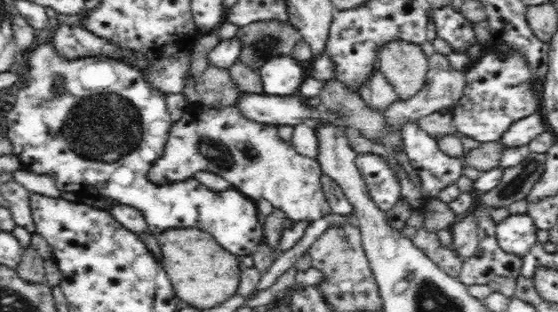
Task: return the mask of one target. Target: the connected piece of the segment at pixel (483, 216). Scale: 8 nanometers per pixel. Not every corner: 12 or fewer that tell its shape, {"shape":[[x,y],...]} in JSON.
{"shape":[[476,207],[478,248],[464,259],[459,279],[485,285],[516,279],[522,259],[504,253],[487,208]]}

